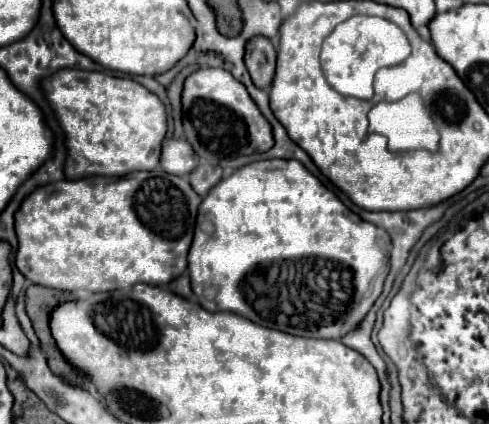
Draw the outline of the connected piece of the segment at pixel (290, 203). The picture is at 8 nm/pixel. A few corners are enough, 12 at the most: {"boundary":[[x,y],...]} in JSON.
{"boundary":[[304,165],[240,167],[188,255],[206,311],[342,339],[392,239]]}

